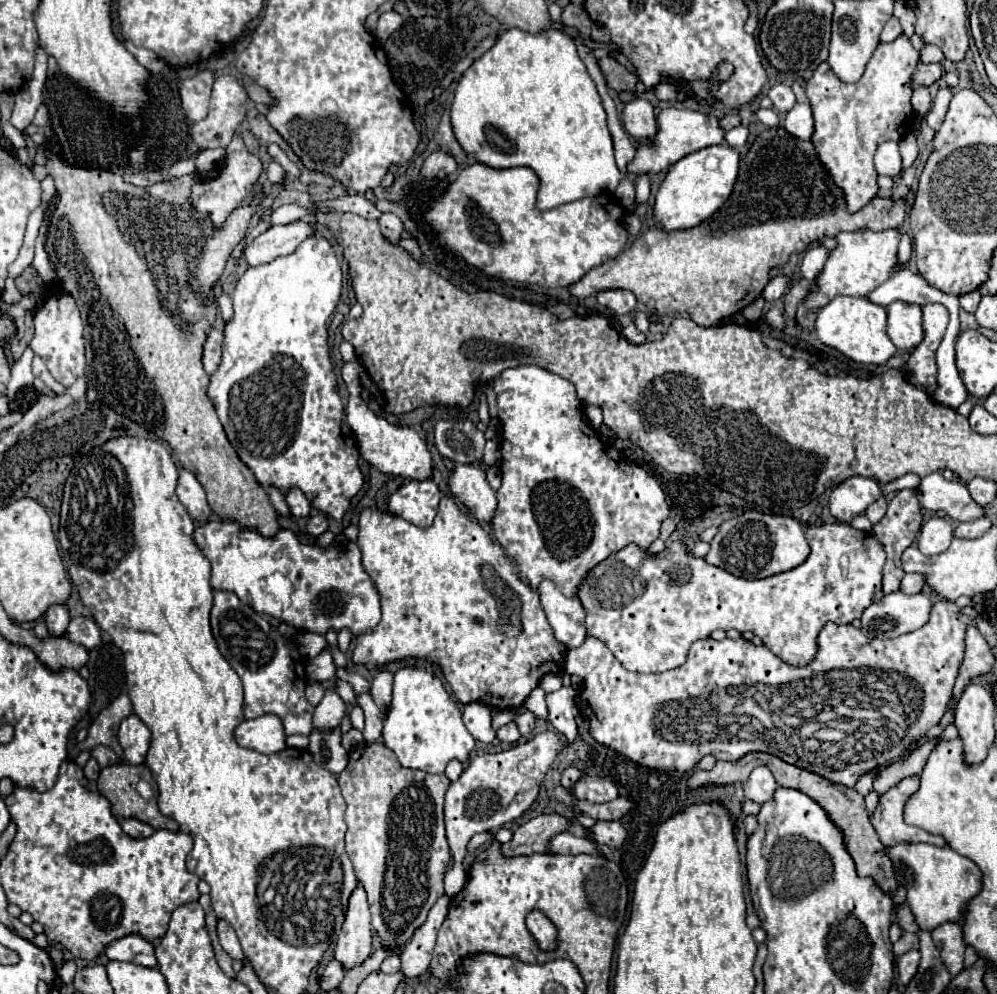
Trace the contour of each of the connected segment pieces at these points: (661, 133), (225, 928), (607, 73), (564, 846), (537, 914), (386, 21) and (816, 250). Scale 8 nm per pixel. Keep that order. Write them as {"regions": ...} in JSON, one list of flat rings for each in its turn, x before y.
{"regions":[[[666,108,658,116,658,134,652,138,650,144,638,144,636,158,628,164,628,172,634,174,654,174,660,170,666,170,670,164,678,162,682,156,696,152,706,146,724,144,726,130,720,128,718,118,712,114,700,114,692,110,678,110,678,108]],[[218,920,218,938,220,938,222,948,228,952,228,956,232,960,244,960,244,952,242,952,242,946,238,942,238,936,226,920]],[[604,56,598,60,598,66,606,78,606,84,608,88,616,90,616,92,622,92,622,90,628,90,628,92,636,92,636,84,640,82,638,74,636,72,630,72,626,66,618,64,614,58,610,56]],[[570,832,554,836,552,842,550,842,550,850,554,854,590,854,590,856,598,854,596,842,592,838,588,838,588,836,574,836]],[[532,910,526,916,526,926,528,926,528,930,530,930,530,934,536,940,540,950,546,950,546,952,556,950,558,930,556,930,556,926,552,924,552,920,546,914,542,914,540,910]],[[382,12,380,16,378,16,378,22,376,22,376,38,378,38,378,42,380,44,384,44,384,40,396,30,396,28,400,28,400,24,402,24,402,16,398,14,398,12]],[[814,246,806,252,804,260,802,260,802,274,804,278,808,280,816,280,816,276,820,276,822,268,824,268,824,262,826,262,826,256,828,256,828,250,824,246]]]}

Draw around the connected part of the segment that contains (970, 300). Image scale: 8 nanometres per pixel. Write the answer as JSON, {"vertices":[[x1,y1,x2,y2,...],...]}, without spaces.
{"vertices":[[975,290,974,292,970,292,968,294,965,294,964,296,960,296,960,306,966,310,972,313,976,310,978,303,981,300,981,294,979,290]]}

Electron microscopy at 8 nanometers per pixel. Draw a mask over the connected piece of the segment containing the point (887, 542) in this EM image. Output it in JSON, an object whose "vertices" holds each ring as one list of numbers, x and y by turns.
{"vertices":[[914,490,896,492,892,502,888,504,888,510,886,510,884,518,878,524,874,524,874,528,872,528,872,536,876,536,884,544,886,556,888,556,886,566,884,566,884,588,882,588,884,594,892,594,892,592,900,590,900,580,904,578,900,556,916,540,920,528,922,528,922,512,920,512,920,504,918,504,916,492]]}

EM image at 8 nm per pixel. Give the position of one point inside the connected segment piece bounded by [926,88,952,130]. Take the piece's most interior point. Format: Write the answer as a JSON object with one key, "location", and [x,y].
{"location":[935,117]}

